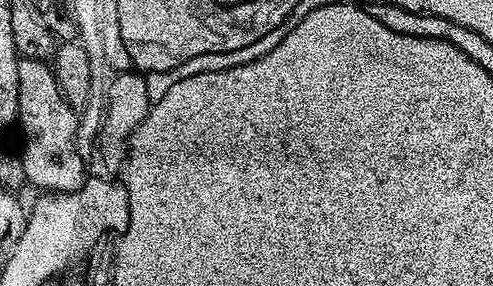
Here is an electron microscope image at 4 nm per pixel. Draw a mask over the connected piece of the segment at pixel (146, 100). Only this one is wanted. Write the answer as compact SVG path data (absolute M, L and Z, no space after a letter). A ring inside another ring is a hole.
M126 72L122 80L114 81L102 98L95 97L86 111L81 113L76 130L75 153L82 156L87 165L97 162L110 172L125 167L128 156L128 139L148 114L152 96L148 92L148 81L141 73Z

